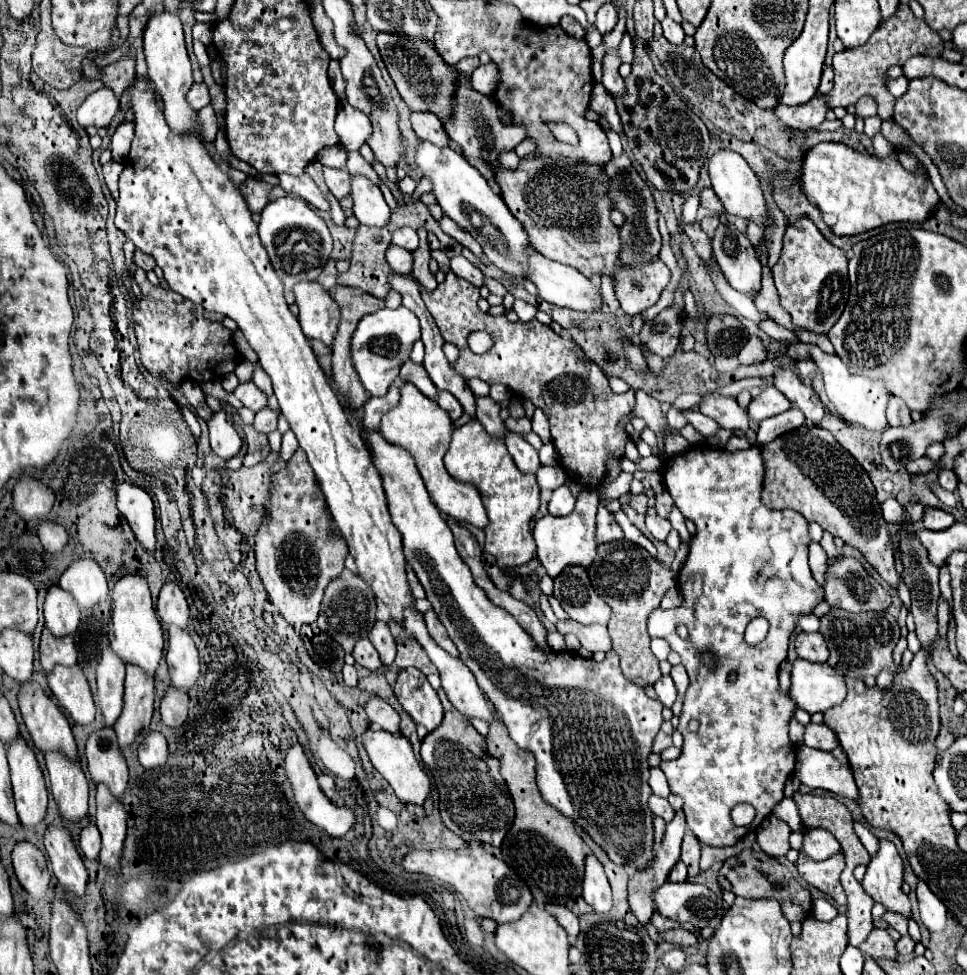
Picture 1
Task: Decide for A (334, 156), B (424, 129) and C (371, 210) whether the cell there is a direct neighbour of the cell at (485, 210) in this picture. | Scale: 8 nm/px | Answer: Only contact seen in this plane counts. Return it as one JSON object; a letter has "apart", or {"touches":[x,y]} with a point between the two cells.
{"A":"apart","B":{"touches":[435,143]},"C":"apart"}

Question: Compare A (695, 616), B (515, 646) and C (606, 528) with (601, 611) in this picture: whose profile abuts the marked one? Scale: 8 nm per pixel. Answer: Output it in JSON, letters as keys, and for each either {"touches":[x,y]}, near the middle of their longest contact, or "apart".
{"A":"apart","B":"apart","C":"apart"}

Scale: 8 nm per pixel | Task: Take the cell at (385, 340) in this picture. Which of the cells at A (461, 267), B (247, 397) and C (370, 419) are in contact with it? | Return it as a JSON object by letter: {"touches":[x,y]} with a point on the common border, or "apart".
{"A":"apart","B":"apart","C":{"touches":[386,392]}}

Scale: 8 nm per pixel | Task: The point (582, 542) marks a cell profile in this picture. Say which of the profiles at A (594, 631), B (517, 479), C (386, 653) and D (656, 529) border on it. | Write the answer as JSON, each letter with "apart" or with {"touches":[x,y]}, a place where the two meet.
{"A":"apart","B":{"touches":[534,543]},"C":"apart","D":"apart"}

